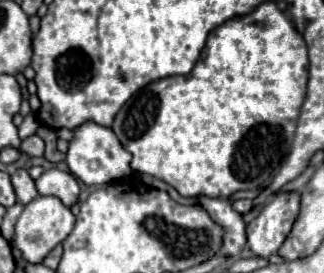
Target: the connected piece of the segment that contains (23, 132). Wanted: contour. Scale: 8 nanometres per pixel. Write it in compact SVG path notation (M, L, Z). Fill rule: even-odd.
M29 114L29 116L23 120L23 124L19 126L19 138L23 140L23 138L35 134L37 128L39 128L39 124L37 124L37 120L35 120L35 114Z

